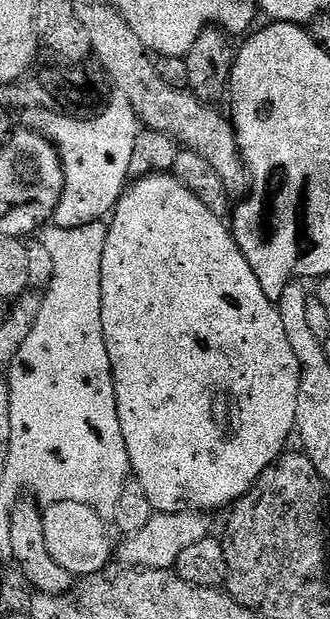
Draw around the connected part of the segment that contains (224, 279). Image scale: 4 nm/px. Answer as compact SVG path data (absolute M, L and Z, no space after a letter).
M152 174L136 179L126 189L123 196L116 205L113 215L109 220L107 230L107 241L105 242L105 254L101 258L101 326L105 334L105 350L109 350L109 362L113 370L115 379L115 393L117 394L117 414L121 418L121 434L125 434L125 446L129 454L129 462L133 476L141 482L142 489L145 490L149 502L154 506L156 512L193 512L196 510L212 510L211 508L230 509L236 500L240 500L247 491L261 478L261 474L268 468L278 456L282 456L288 447L287 439L292 439L296 431L295 415L297 406L295 405L295 393L297 391L297 365L293 350L287 347L285 338L285 322L281 322L276 301L265 298L265 290L261 290L261 282L257 282L257 274L249 267L249 262L245 262L245 254L237 246L235 237L231 235L231 229L220 217L209 214L205 206L182 184L170 174Z

